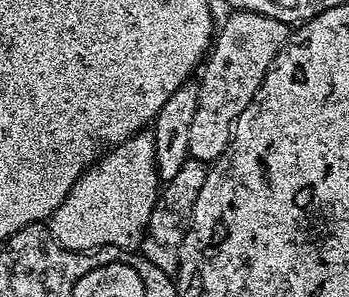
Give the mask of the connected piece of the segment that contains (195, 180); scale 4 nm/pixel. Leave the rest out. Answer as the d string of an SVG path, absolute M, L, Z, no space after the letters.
M188 158L185 166L181 166L181 171L162 185L159 200L153 206L153 214L149 214L147 233L143 235L141 245L141 255L149 258L153 266L172 274L178 273L179 251L191 225L197 194L201 194L201 186L205 186L207 170L208 165L204 161Z

